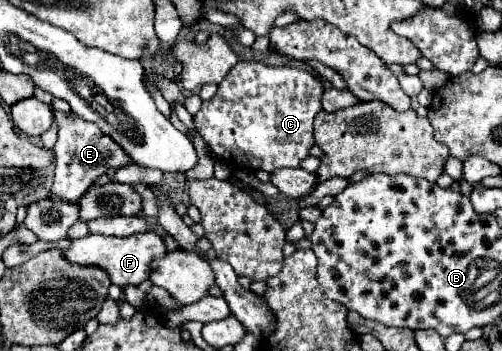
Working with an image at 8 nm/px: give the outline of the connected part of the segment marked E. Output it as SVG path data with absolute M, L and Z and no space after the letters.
M53 110L53 116L55 116L55 122L59 126L59 140L53 148L57 168L55 168L53 186L49 190L51 192L49 198L77 204L77 200L83 196L83 192L99 176L103 176L107 172L107 168L121 168L127 162L131 162L131 158L109 136L101 134L93 122L87 122L75 114L61 112L61 110Z

